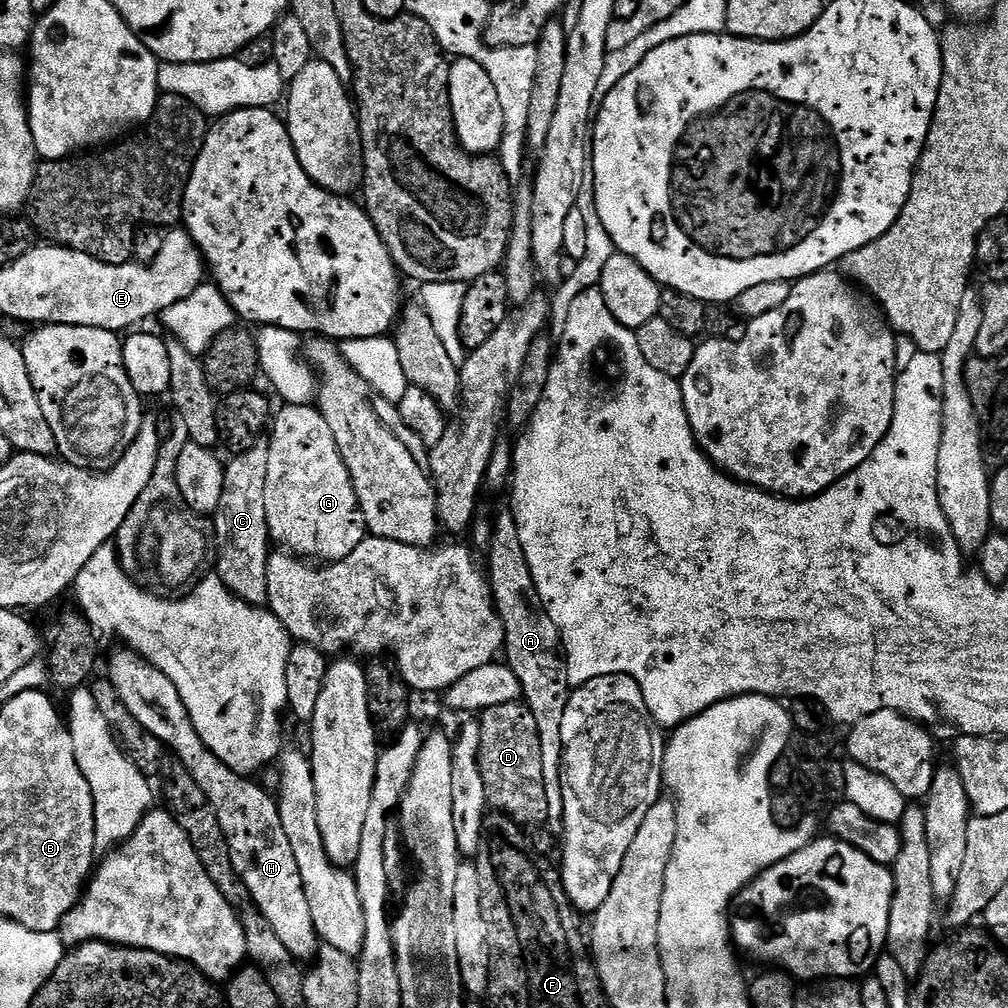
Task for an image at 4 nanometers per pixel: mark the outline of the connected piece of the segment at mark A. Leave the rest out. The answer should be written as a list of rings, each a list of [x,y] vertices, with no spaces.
[[[504,510],[497,518],[496,525],[491,525],[491,548],[486,570],[490,575],[492,597],[504,623],[502,656],[508,668],[514,670],[514,676],[524,690],[523,701],[534,714],[534,722],[538,722],[538,738],[542,742],[542,774],[546,798],[550,802],[547,823],[553,829],[560,830],[564,826],[562,722],[566,718],[566,706],[574,685],[568,680],[568,662],[562,651],[560,631],[558,626],[554,626],[538,594],[534,574],[530,574],[530,562],[526,562],[526,550],[522,550],[520,527],[511,511]]]

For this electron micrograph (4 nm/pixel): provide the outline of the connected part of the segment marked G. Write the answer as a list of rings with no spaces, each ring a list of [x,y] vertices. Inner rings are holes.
[[[284,404],[275,413],[270,425],[270,441],[268,453],[270,454],[270,466],[266,466],[266,522],[268,523],[268,535],[277,545],[283,546],[287,551],[301,558],[315,558],[320,562],[331,562],[346,558],[364,539],[366,539],[366,529],[364,527],[364,515],[360,509],[360,503],[354,490],[354,482],[350,478],[350,470],[346,470],[346,462],[338,450],[338,442],[334,442],[334,430],[330,430],[330,422],[320,413],[319,407],[312,404]]]

